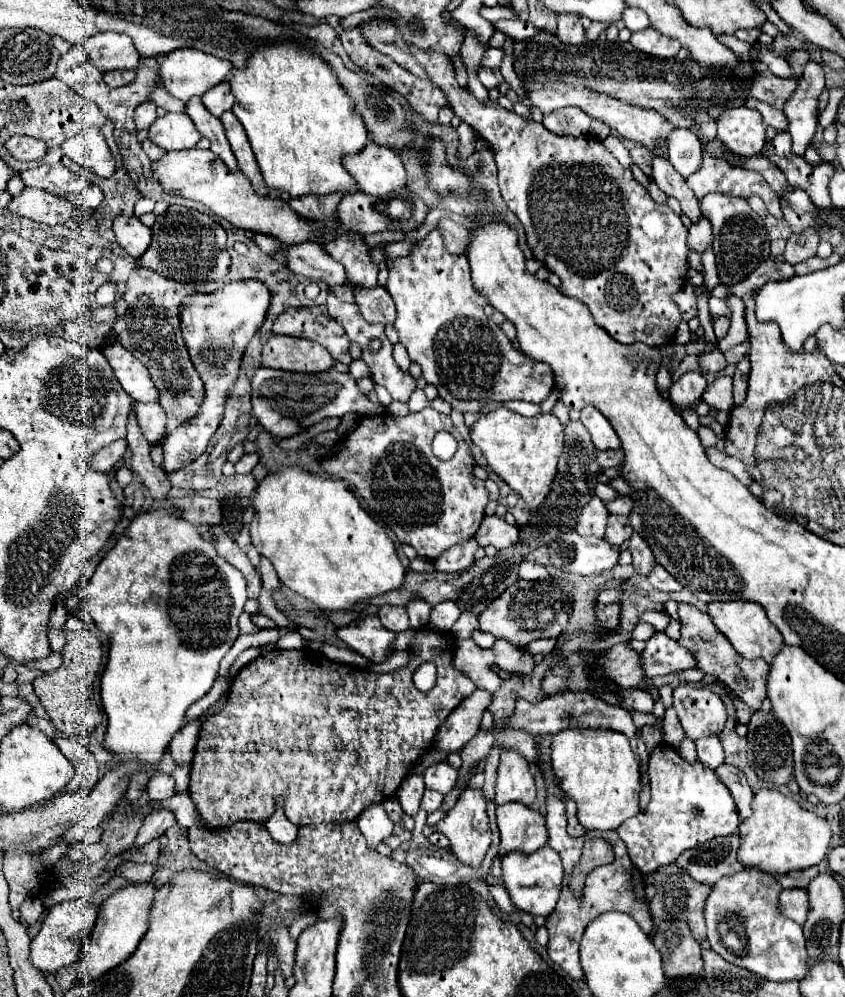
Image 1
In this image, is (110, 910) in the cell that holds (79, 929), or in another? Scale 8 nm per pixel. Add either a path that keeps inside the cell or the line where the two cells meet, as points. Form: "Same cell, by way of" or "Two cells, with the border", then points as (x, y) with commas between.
Two cells, with the border (73, 965), (80, 959), (82, 948), (84, 947), (84, 944), (87, 942), (89, 935), (94, 931), (96, 920), (98, 919), (99, 906)

